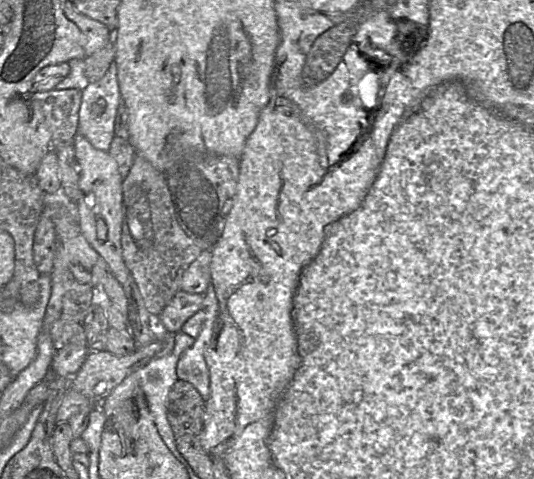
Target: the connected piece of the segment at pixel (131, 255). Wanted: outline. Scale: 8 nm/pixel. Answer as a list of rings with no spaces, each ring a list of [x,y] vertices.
[[[139,154],[122,182],[121,246],[124,262],[130,270],[149,314],[158,317],[172,298],[181,291],[184,272],[202,249],[181,228],[169,187],[163,173]]]

